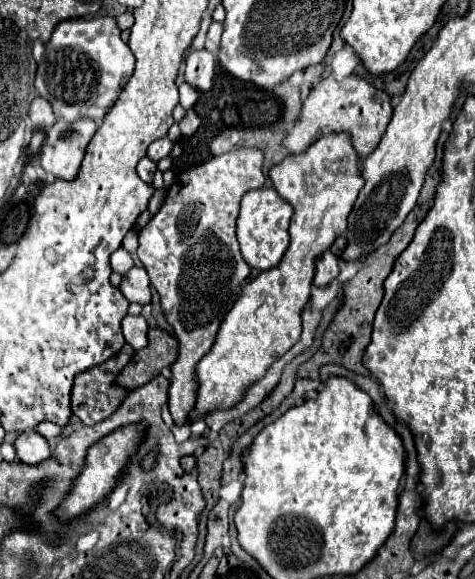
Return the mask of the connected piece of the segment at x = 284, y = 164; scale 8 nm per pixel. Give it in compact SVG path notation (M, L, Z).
M345 131L319 137L303 153L289 153L281 163L271 167L269 177L277 193L293 207L289 227L291 241L277 267L259 273L253 281L243 285L241 295L219 327L213 349L197 365L201 391L195 411L189 415L191 423L201 417L201 413L215 411L217 407L227 409L239 403L241 391L245 391L277 355L283 355L299 339L301 311L311 297L315 259L345 233L347 217L365 183L359 169L359 155L353 149L351 135Z

